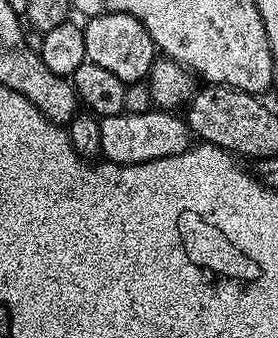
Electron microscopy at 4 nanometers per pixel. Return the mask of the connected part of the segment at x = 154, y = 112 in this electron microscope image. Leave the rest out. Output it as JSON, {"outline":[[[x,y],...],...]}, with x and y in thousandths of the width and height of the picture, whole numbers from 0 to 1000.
{"outline":[[[547,322],[514,334],[378,340],[356,352],[363,370],[367,467],[388,482],[518,482],[565,476],[579,464],[622,464],[665,453],[694,432],[694,396],[669,349],[601,322]]]}

